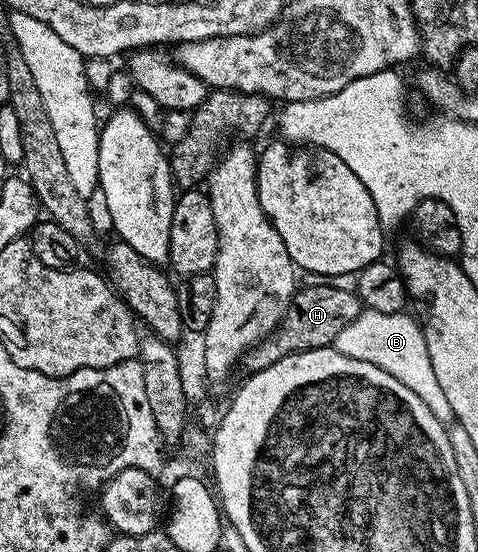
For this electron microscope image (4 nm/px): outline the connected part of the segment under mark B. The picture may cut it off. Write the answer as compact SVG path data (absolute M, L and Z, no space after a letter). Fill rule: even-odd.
M364 309L357 321L349 321L341 333L337 333L333 344L337 353L345 353L345 357L353 357L357 361L369 361L369 365L377 365L389 373L389 377L397 377L401 385L409 385L425 405L429 405L429 413L444 424L455 419L453 409L445 393L433 374L433 365L429 361L429 349L425 345L423 328L414 314L407 315L403 311L397 313L377 313Z

